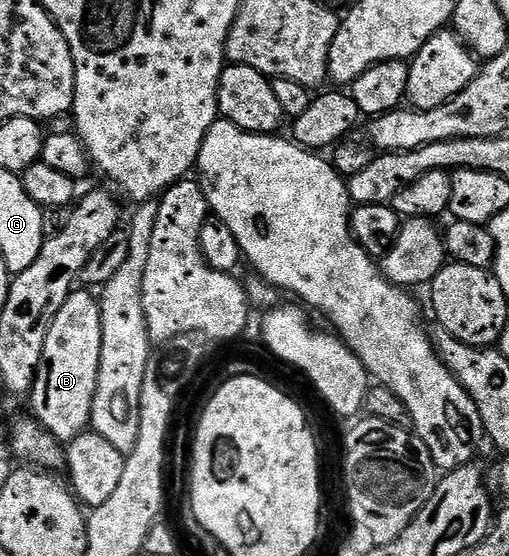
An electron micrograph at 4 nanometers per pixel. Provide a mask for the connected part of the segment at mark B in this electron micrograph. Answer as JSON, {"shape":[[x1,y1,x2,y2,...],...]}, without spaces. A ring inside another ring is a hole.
{"shape":[[74,290,62,302,62,310,54,314,30,397,31,415,61,442,74,439,92,423,92,403,102,354,102,314,99,299,88,292,91,291]]}

